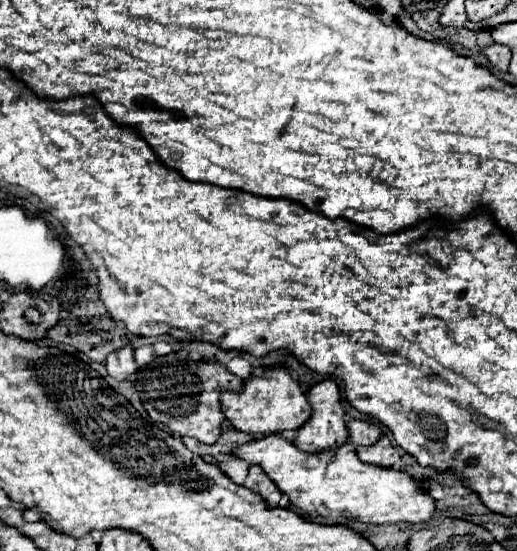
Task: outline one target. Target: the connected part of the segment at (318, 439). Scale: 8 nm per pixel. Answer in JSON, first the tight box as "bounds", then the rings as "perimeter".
{"bounds":[295,379,349,453],"perimeter":[[[325,379],[307,393],[307,399],[313,405],[313,415],[301,429],[297,429],[295,445],[307,453],[341,447],[347,441],[349,431],[343,419],[345,409],[339,385],[333,379]]]}

